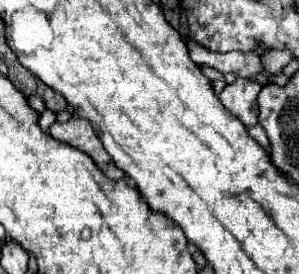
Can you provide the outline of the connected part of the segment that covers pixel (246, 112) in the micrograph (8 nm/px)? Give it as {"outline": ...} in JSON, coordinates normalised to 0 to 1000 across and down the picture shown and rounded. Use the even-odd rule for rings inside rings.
{"outline":[[[793,281],[786,303],[773,303],[746,325],[732,361],[799,442],[813,442],[819,464],[846,464],[846,456],[860,456],[860,427],[866,427],[860,347],[873,325],[880,325],[880,310],[860,303],[853,288]]]}

